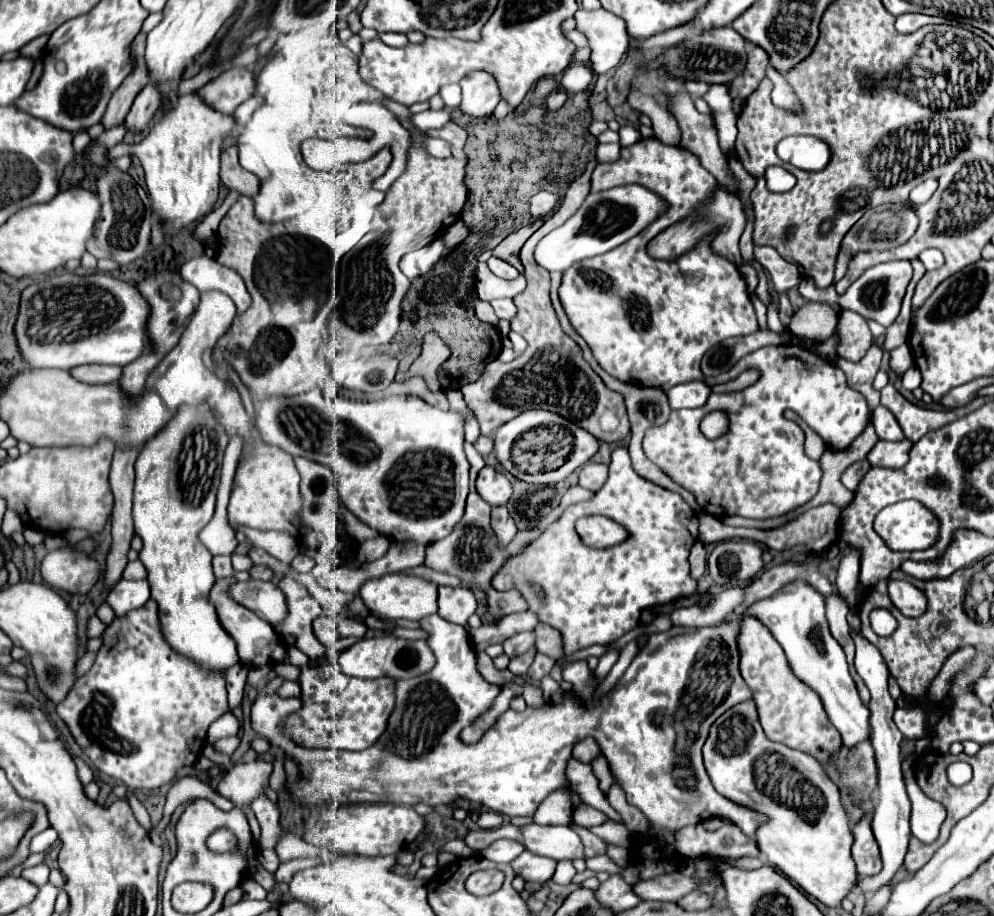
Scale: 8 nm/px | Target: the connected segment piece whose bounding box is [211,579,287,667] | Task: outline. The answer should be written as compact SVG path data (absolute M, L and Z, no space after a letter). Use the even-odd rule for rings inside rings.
M219 579L215 583L217 585L211 591L211 601L215 601L215 609L217 609L217 615L219 615L221 625L227 627L229 635L237 643L237 653L239 653L241 663L245 663L249 667L261 667L261 665L269 665L269 663L279 663L283 657L287 657L287 643L285 643L285 647L281 647L279 637L275 635L273 627L267 621L263 621L259 615L251 613L243 605L231 601L229 597L223 597L223 589L227 589L227 585L231 585L235 581L233 579Z

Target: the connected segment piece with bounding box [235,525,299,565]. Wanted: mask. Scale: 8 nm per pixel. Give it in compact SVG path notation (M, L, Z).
M243 525L235 527L235 531L245 533L247 539L255 547L265 549L271 557L275 557L281 563L289 565L297 557L297 553L299 553L297 541L293 537L289 537L287 533L279 533L279 531L255 531L255 529L249 529L249 527L243 527Z

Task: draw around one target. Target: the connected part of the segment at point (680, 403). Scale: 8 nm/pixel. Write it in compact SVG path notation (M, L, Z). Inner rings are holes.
M687 381L671 387L667 391L671 409L695 409L705 405L707 397L711 395L711 387L699 381Z

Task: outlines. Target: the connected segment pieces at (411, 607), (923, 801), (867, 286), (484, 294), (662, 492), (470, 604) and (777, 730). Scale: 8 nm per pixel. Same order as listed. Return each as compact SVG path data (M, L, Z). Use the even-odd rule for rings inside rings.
M387 573L379 579L369 579L361 585L359 595L367 609L383 619L409 619L419 621L419 617L427 617L437 611L437 583L427 581L417 575L405 573Z
M913 785L913 791L907 793L911 799L911 833L929 845L939 837L939 827L945 819L945 807L929 799L919 785Z
M887 261L887 263L879 263L871 269L867 269L849 289L847 293L841 297L839 305L841 309L851 309L855 313L859 313L861 317L865 319L873 319L877 323L881 323L883 327L889 327L899 309L901 309L901 299L905 295L905 289L911 281L911 275L913 275L913 269L911 269L911 263L909 261Z
M479 263L477 267L477 295L479 299L485 301L493 301L493 299L501 299L501 297L515 297L519 291L523 291L527 285L525 277L519 275L517 279L501 279L495 273L491 273L491 269L487 267L487 263Z
M617 447L611 453L607 483L591 499L567 507L563 515L525 545L521 553L509 557L493 577L493 587L497 591L517 589L525 597L529 611L541 621L535 627L535 647L539 653L559 659L563 653L573 655L595 643L613 643L637 627L643 609L697 593L697 581L691 579L687 561L699 537L697 525L697 515L681 495L641 477L631 465L627 447ZM587 515L605 515L613 521L621 521L629 529L631 539L611 549L583 545L575 531L575 521ZM531 581L545 589L545 603L537 601L531 593Z
M439 587L439 615L455 625L467 625L467 619L475 613L477 601L471 589Z
M745 619L737 635L737 647L739 647L739 671L743 681L753 691L753 701L757 706L759 722L765 735L771 741L783 743L791 749L799 749L815 757L825 765L827 771L831 771L833 767L839 769L839 765L827 763L829 755L841 747L839 731L829 723L819 695L811 691L807 685L803 685L791 673L785 653L771 635L771 631L755 619Z

